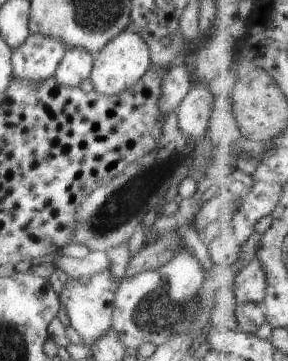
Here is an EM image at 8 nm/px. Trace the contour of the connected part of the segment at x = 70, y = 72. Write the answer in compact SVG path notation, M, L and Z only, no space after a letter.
M69 47L60 60L54 76L56 81L64 87L76 87L90 77L93 61L96 54L82 49L82 47Z

